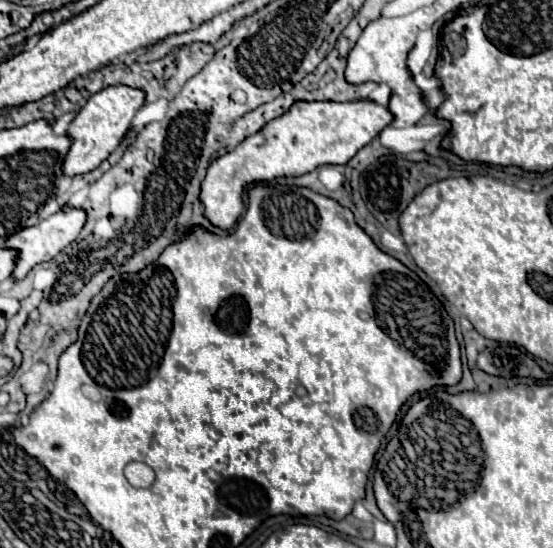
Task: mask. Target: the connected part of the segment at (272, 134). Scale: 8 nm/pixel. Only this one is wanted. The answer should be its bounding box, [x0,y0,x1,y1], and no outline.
[199,100,393,230]

